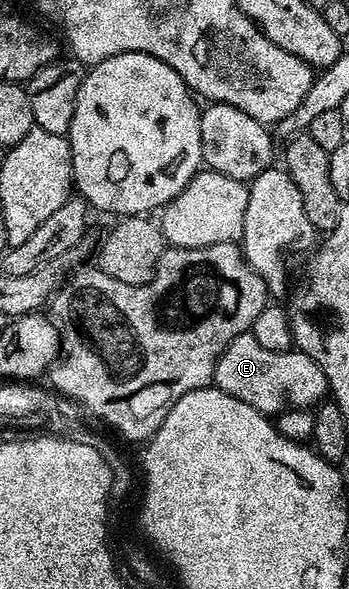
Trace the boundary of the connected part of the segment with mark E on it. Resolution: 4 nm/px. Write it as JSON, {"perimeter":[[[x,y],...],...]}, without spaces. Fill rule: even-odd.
{"perimeter":[[[252,331],[244,332],[236,336],[233,341],[223,350],[223,354],[217,360],[213,371],[213,384],[220,392],[231,394],[231,398],[239,398],[239,402],[247,402],[255,410],[259,410],[264,416],[276,418],[281,412],[289,408],[308,408],[322,403],[329,392],[329,383],[315,358],[309,356],[308,351],[290,350],[280,352],[279,350],[267,350],[255,342]]]}

